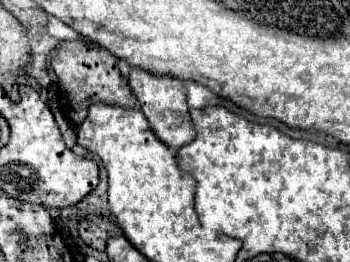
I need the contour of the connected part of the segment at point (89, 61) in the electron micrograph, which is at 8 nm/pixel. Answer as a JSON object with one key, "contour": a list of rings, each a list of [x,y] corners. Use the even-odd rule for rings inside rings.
{"contour":[[[63,40],[55,50],[57,54],[53,56],[51,66],[59,80],[59,106],[73,124],[81,124],[85,120],[93,102],[107,102],[123,108],[137,106],[137,98],[129,88],[127,78],[119,72],[117,58],[111,52],[87,40]]]}

